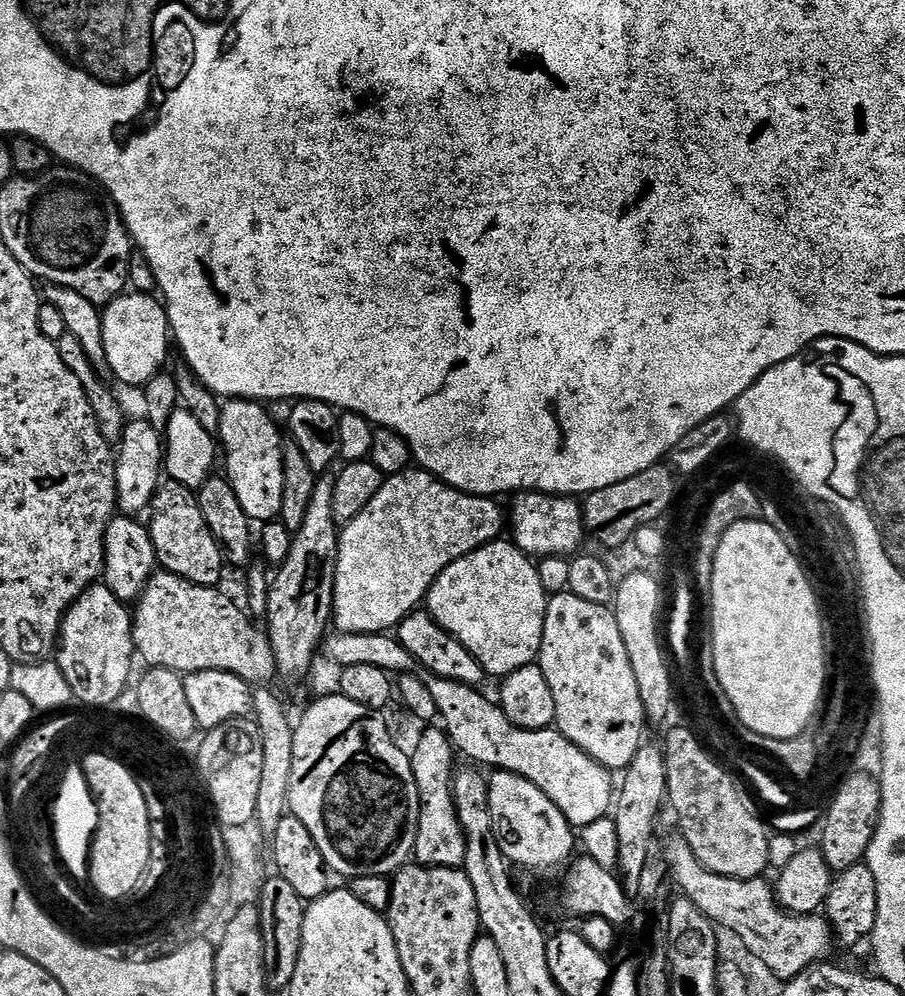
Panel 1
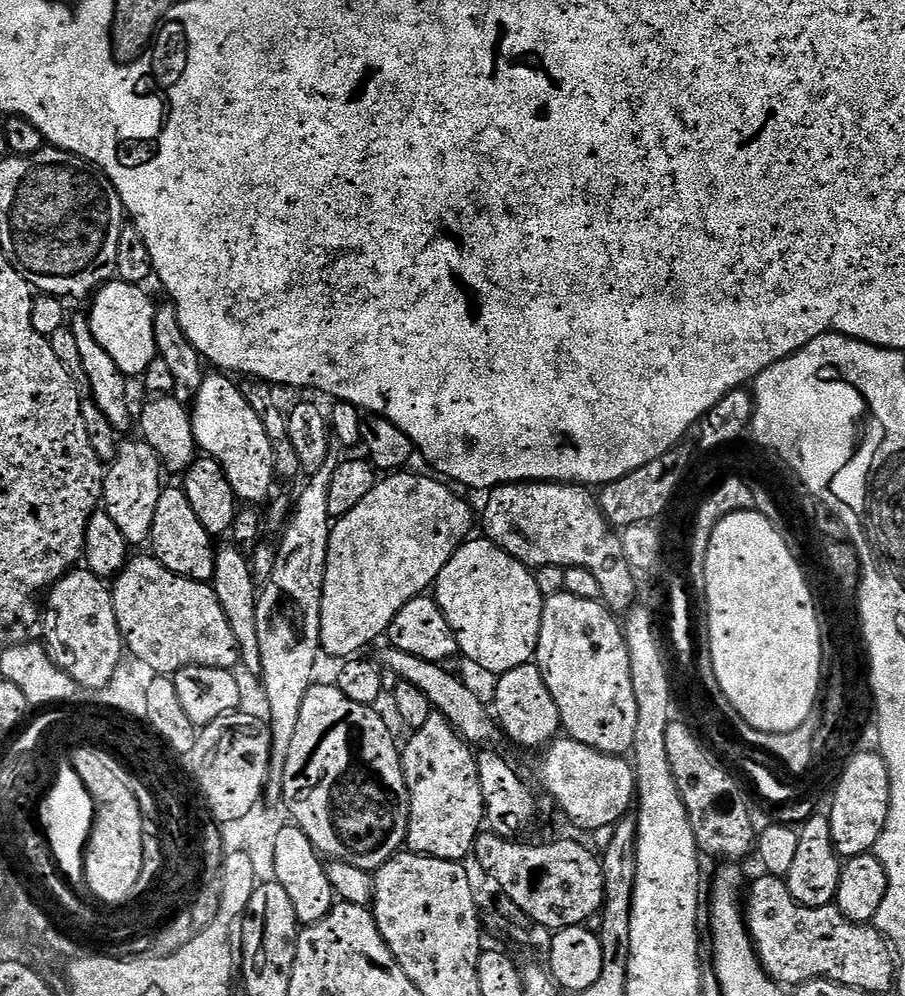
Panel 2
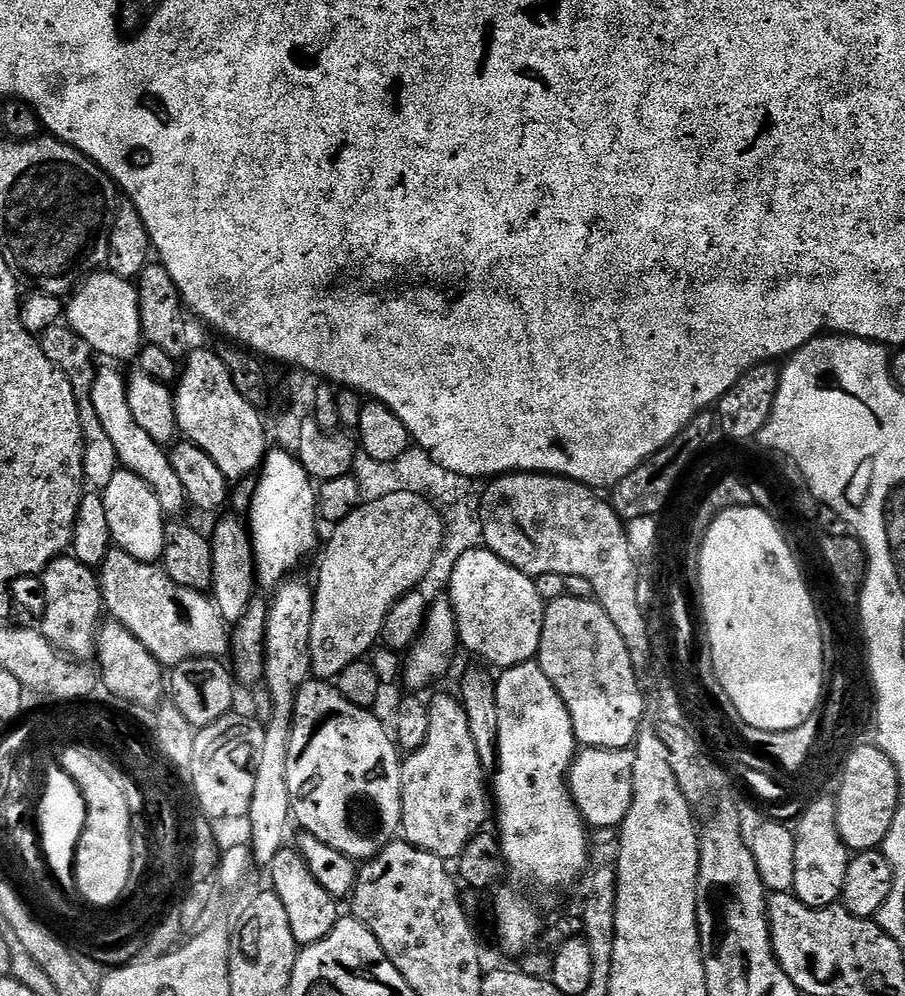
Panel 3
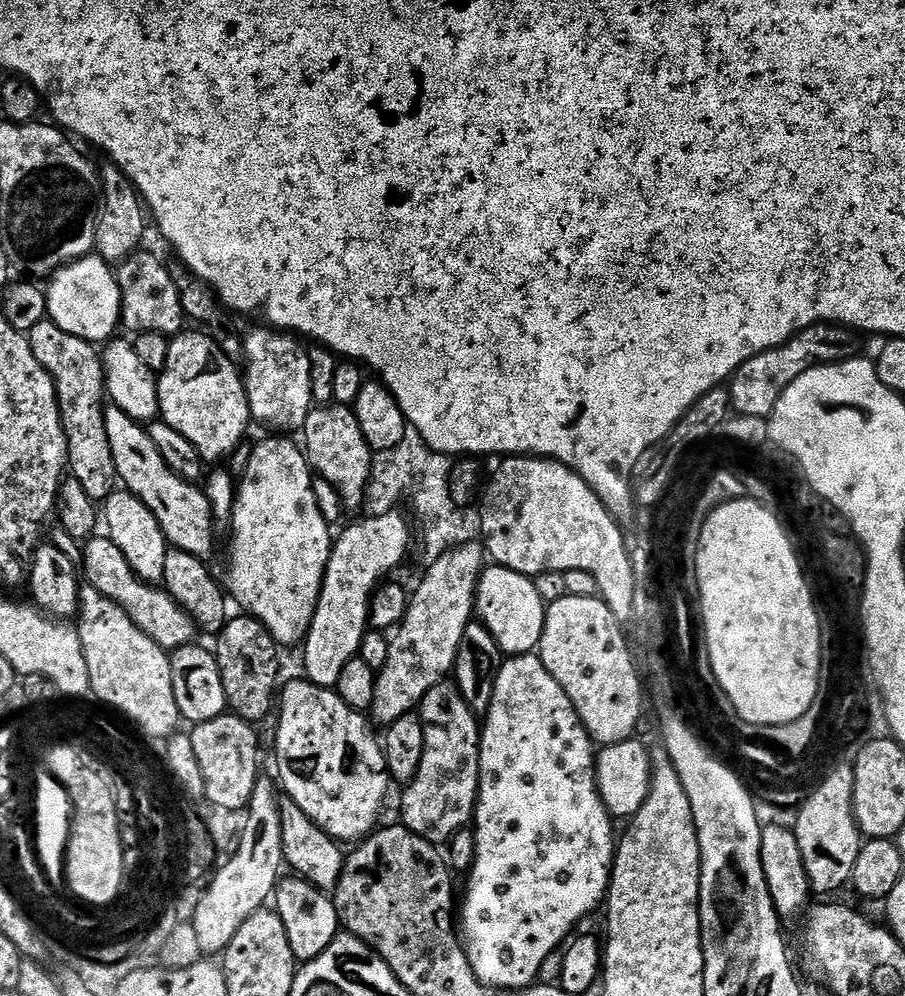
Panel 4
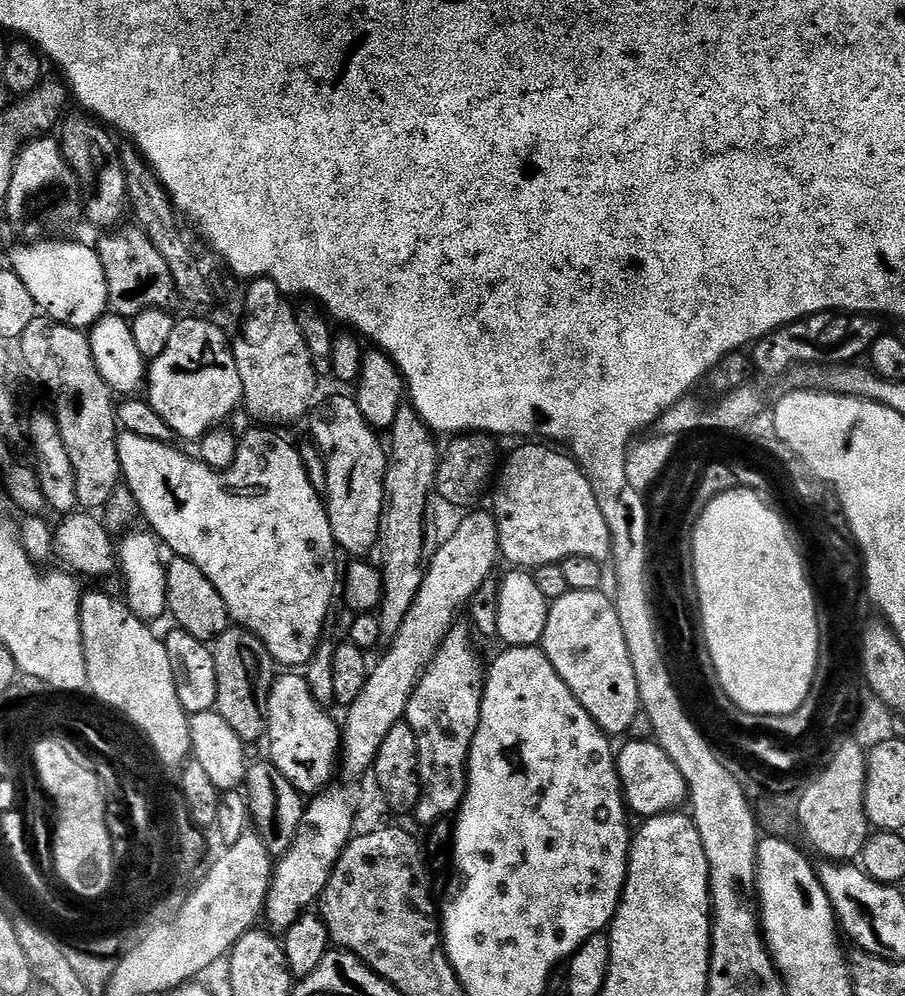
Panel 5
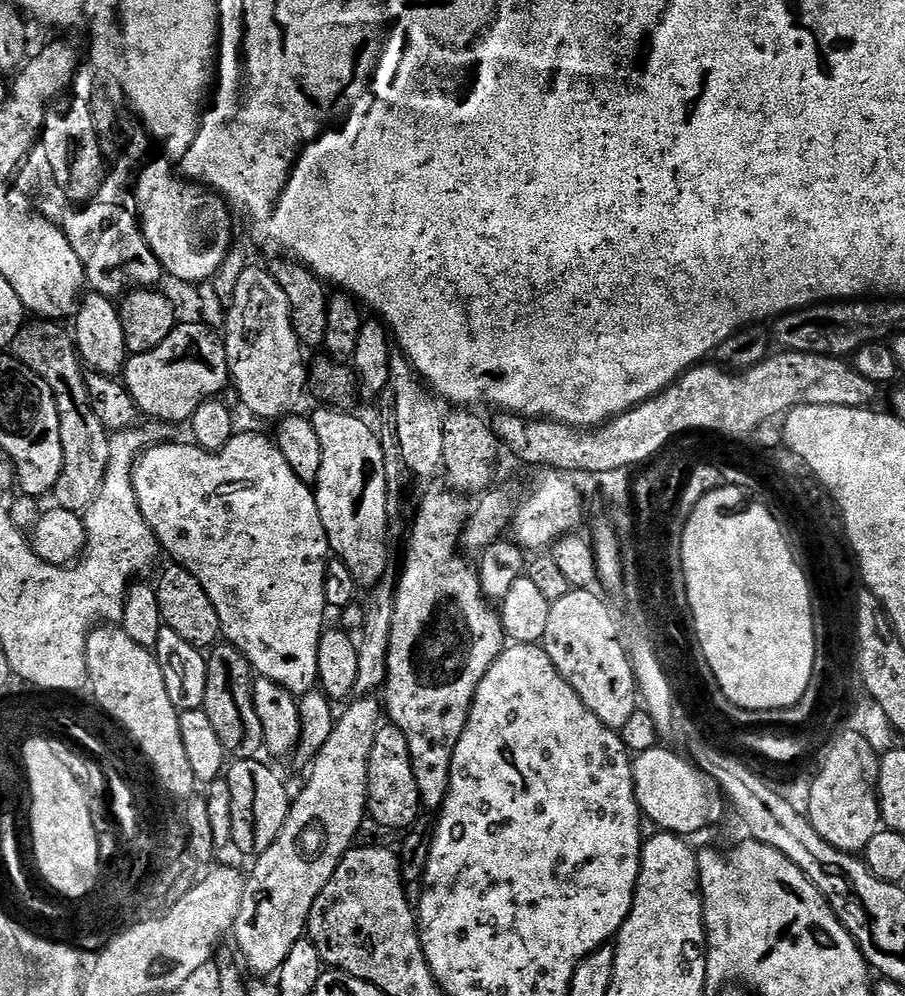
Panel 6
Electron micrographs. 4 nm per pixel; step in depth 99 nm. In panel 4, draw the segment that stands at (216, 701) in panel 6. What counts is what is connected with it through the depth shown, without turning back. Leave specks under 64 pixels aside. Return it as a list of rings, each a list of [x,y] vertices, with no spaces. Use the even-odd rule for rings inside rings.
[[[247,614],[239,615],[233,615],[215,637],[216,645],[214,645],[214,651],[218,666],[222,670],[222,686],[226,686],[229,709],[244,720],[257,722],[256,720],[266,719],[268,711],[271,708],[273,711],[274,708],[274,697],[278,692],[276,679],[280,676],[280,664],[276,661],[278,645],[275,638],[266,630],[266,626],[262,626],[262,622],[258,622],[253,616]]]

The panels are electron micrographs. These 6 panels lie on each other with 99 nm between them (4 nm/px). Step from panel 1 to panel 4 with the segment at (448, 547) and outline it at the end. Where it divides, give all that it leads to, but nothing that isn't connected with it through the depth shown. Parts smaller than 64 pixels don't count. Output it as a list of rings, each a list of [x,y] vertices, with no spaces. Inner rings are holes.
[[[391,510],[382,517],[364,516],[335,537],[316,613],[302,641],[303,675],[311,684],[335,689],[346,662],[360,655],[364,635],[370,631],[368,615],[372,609],[372,593],[407,558],[412,544],[408,520],[398,511]]]

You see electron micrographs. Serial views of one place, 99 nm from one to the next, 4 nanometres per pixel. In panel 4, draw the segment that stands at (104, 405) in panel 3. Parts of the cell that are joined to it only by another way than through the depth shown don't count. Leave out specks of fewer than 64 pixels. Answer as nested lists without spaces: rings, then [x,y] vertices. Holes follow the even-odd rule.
[[[115,406],[105,407],[104,421],[119,483],[152,511],[154,518],[158,520],[158,526],[162,526],[162,534],[172,548],[208,558],[212,552],[214,525],[212,507],[207,496],[195,483],[185,480],[167,465],[141,421],[131,420],[121,408]]]

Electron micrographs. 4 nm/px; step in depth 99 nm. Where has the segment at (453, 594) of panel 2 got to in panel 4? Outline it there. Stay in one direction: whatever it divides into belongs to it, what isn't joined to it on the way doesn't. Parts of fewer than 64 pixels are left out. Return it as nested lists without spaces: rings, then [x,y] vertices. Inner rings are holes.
[[[499,566],[485,567],[480,573],[480,581],[476,583],[474,612],[479,623],[484,624],[486,630],[490,630],[501,652],[508,656],[535,653],[542,638],[545,611],[546,605],[542,598],[538,598],[538,590],[534,590],[531,578]]]

